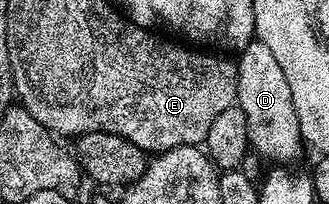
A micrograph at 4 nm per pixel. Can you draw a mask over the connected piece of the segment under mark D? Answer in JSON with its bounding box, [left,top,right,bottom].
[237,40,303,164]

